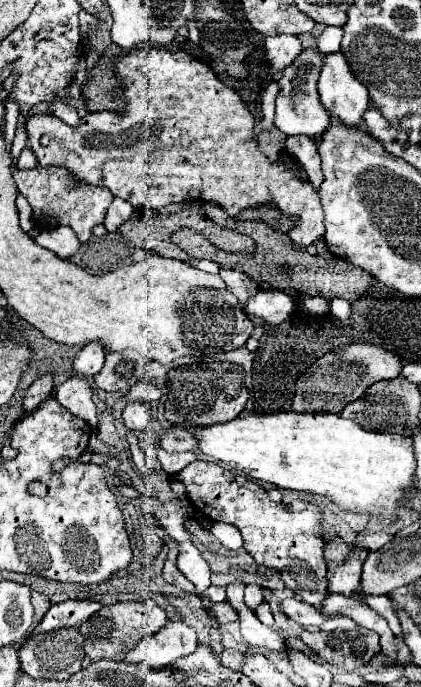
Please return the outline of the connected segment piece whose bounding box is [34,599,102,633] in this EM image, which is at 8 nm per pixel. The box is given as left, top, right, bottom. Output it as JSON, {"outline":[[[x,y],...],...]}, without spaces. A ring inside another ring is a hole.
{"outline":[[[70,599],[70,601],[56,603],[48,609],[42,623],[34,629],[34,633],[46,633],[46,631],[60,629],[60,627],[80,627],[80,623],[84,623],[100,607],[102,607],[100,603],[86,601],[86,599],[80,599],[80,601]]]}

